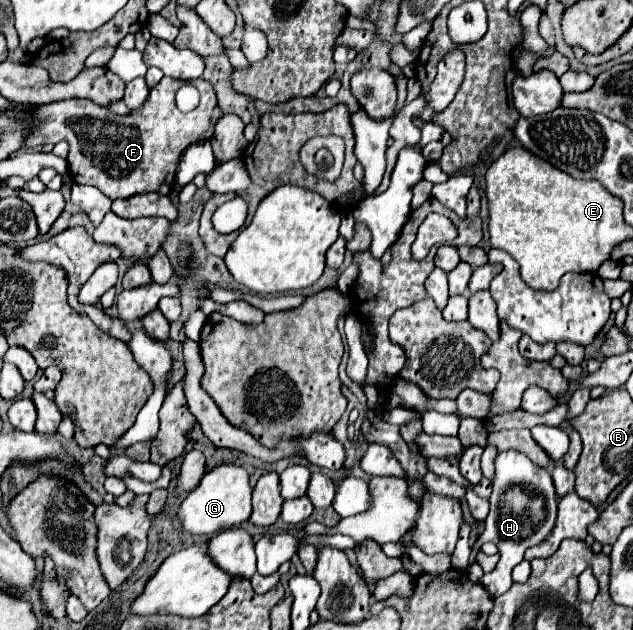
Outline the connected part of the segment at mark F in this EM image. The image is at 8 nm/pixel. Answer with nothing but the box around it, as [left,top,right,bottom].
[26,76,222,200]

